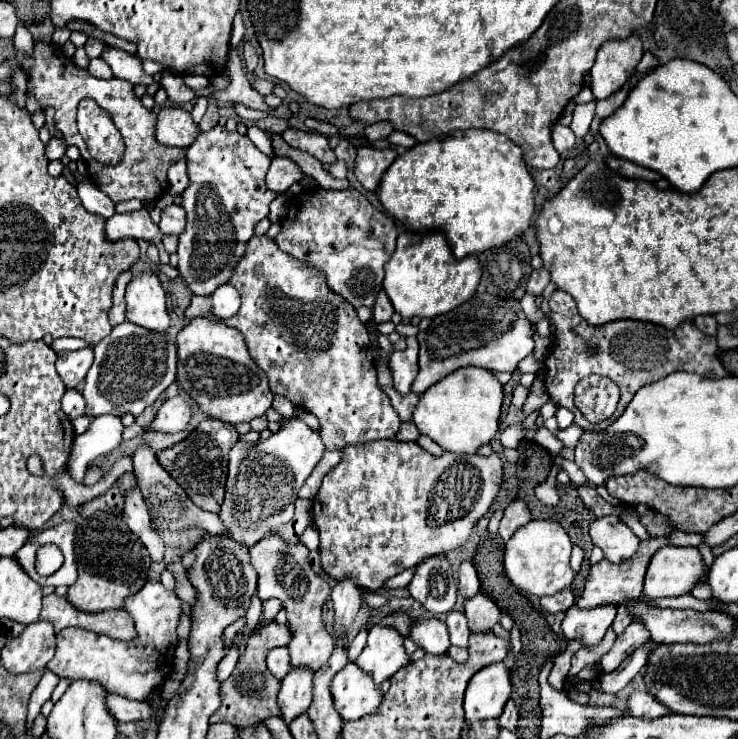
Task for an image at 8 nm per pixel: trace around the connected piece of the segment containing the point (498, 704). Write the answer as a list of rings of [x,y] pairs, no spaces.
[[[493,663],[477,671],[465,691],[465,721],[497,719],[511,695],[511,679],[505,663]]]

